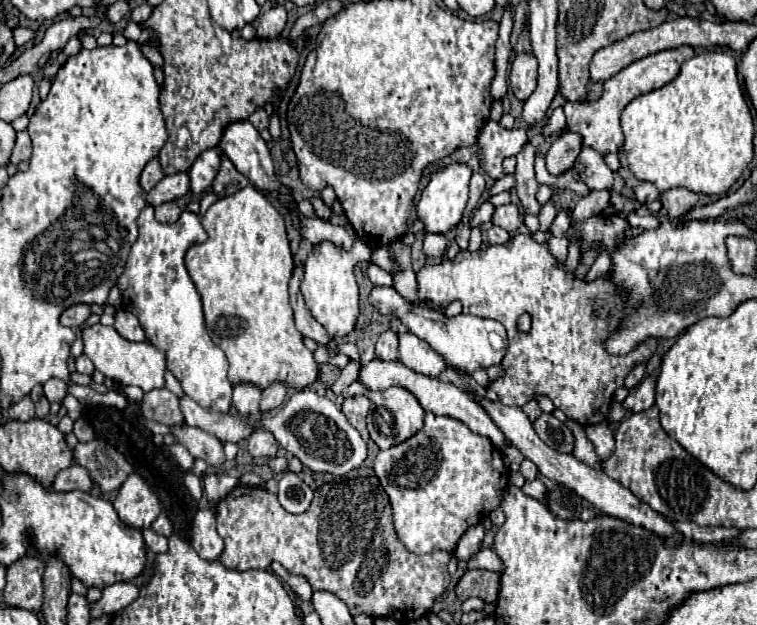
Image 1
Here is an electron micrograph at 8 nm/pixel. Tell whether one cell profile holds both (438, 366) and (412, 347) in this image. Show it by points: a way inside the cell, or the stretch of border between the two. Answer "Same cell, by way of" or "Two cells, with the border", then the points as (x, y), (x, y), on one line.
Same cell, by way of (425, 360)

